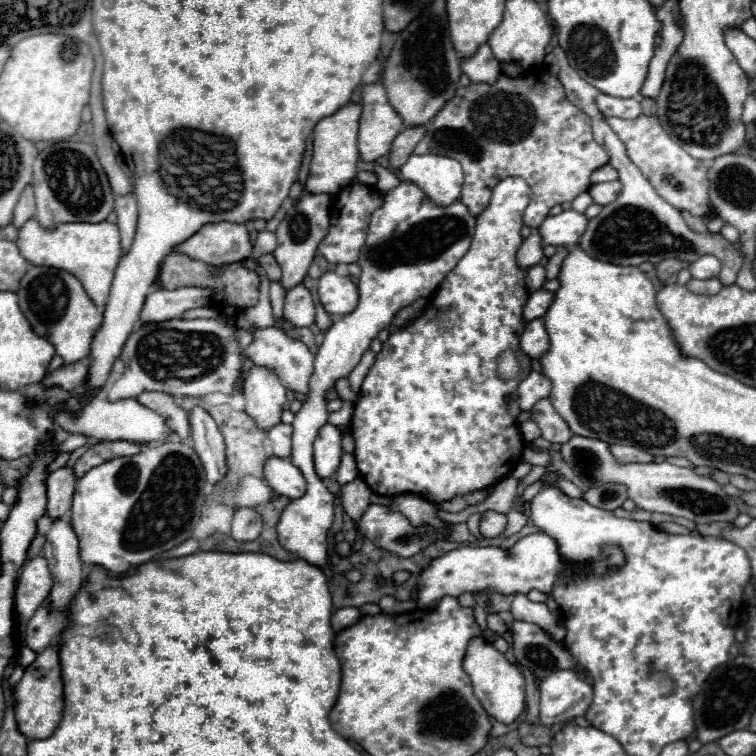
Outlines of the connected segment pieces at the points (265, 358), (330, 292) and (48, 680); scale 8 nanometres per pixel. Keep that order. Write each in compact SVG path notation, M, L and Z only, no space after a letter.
M271 326L271 328L261 328L253 332L253 344L247 348L245 356L253 360L253 364L261 364L265 368L273 368L277 372L277 376L281 378L281 384L287 390L293 390L297 394L309 394L309 378L313 374L313 354L309 352L309 348L301 342L301 340L293 340L289 338L285 332L281 332L279 328Z
M325 272L319 278L317 290L319 290L319 300L323 308L335 318L353 312L359 300L357 286L351 282L351 278L339 276L335 272Z
M59 644L47 646L31 666L25 668L25 676L15 688L15 718L19 724L19 730L29 738L49 738L53 730L57 728L61 716L63 716L63 680L61 680L61 664L59 664Z

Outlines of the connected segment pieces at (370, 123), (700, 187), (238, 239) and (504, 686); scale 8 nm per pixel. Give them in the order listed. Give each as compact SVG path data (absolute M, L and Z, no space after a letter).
M381 78L365 84L361 92L361 122L359 122L359 152L365 162L375 162L391 150L395 136L403 130L401 116L387 102Z
M641 114L637 120L623 118L605 118L605 122L617 132L617 136L625 142L627 154L643 172L643 176L653 184L657 194L675 206L677 210L689 210L693 216L711 216L709 208L709 180L707 180L707 164L689 156L681 146L677 146L671 136L661 128L655 116Z
M215 222L215 224L205 224L197 234L179 244L175 250L195 260L221 266L223 262L229 264L249 258L253 246L245 224Z
M473 638L469 642L463 668L471 676L475 696L479 698L487 714L503 724L513 724L519 718L519 714L525 710L525 680L521 670L483 638Z

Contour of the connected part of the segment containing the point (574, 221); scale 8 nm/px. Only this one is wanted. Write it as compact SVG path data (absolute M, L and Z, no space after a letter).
M565 210L557 216L547 216L539 226L543 244L553 246L575 246L587 228L587 216L575 210Z

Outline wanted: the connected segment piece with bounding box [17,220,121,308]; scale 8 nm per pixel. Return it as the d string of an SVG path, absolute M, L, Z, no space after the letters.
M29 220L19 230L17 248L23 254L23 258L35 266L59 268L59 270L67 270L69 274L77 276L77 280L81 280L87 296L97 306L103 308L107 304L111 280L113 280L115 268L121 258L121 238L119 238L117 224L73 222L73 224L59 224L57 228L53 228L53 232L49 232L45 228L41 228L35 220Z

